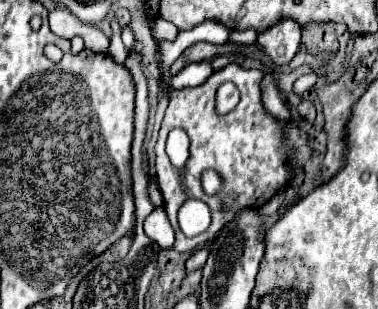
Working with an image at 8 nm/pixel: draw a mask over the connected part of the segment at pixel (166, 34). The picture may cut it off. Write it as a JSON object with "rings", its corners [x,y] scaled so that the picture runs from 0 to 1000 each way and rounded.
{"rings":[[[418,58],[413,78],[402,84],[402,117],[413,129],[450,129],[450,136],[460,136],[466,117],[471,117],[471,91],[455,71]]]}

